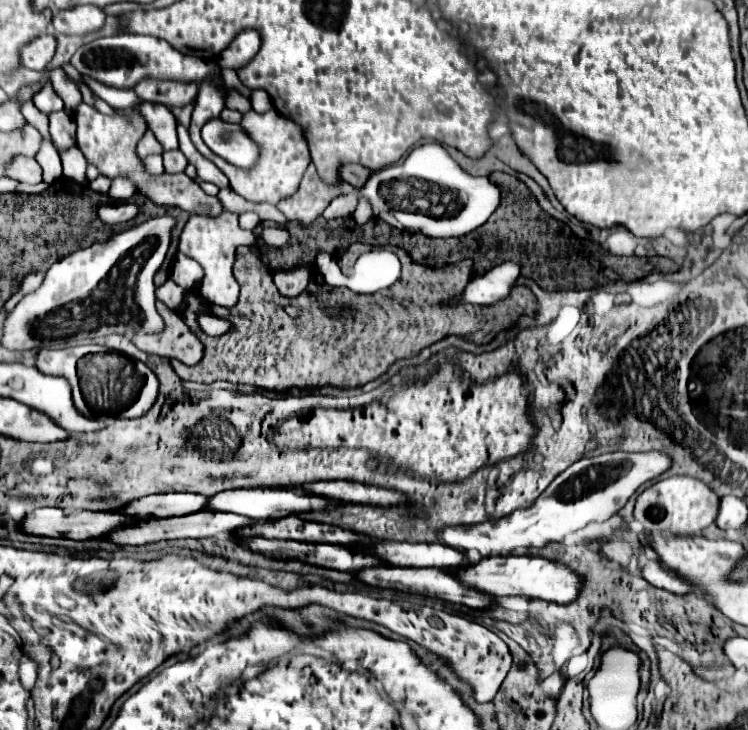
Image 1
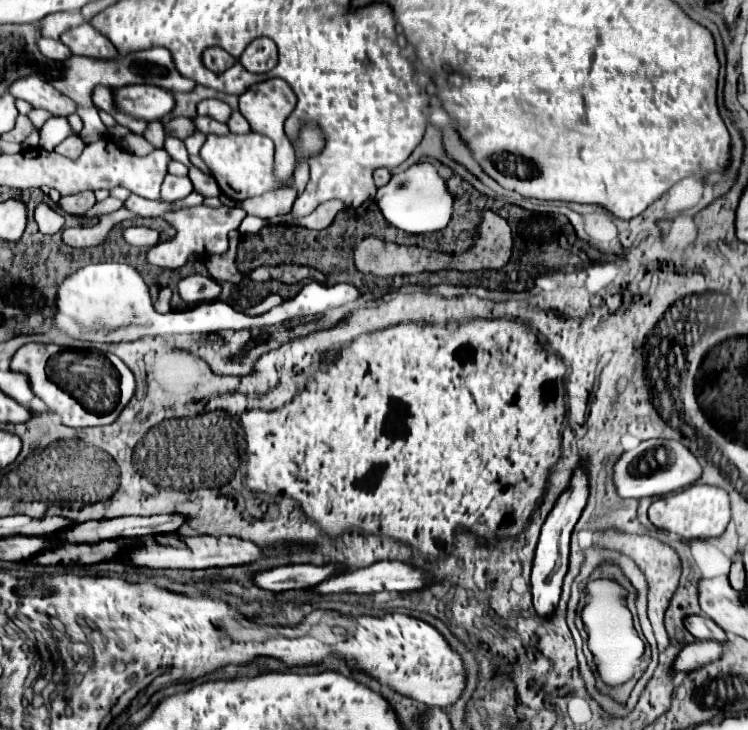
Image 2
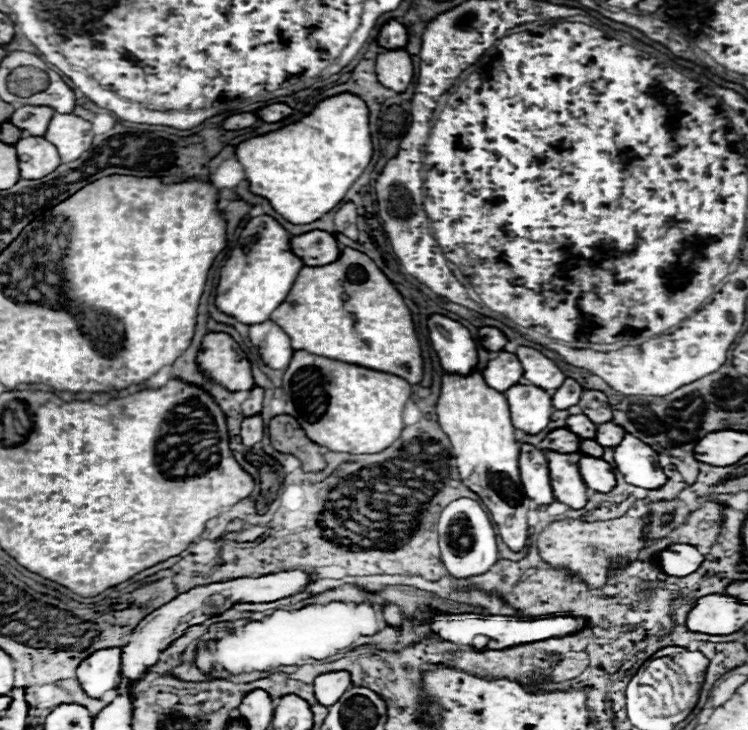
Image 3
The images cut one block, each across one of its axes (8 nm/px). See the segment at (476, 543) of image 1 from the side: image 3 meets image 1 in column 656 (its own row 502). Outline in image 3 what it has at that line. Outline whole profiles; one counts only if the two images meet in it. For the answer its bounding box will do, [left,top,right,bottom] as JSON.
[438,498,500,578]

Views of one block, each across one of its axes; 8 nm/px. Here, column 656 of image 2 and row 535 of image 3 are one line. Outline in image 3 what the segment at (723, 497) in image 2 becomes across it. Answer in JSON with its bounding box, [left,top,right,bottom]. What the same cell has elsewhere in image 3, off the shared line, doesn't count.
[436,370,532,552]

